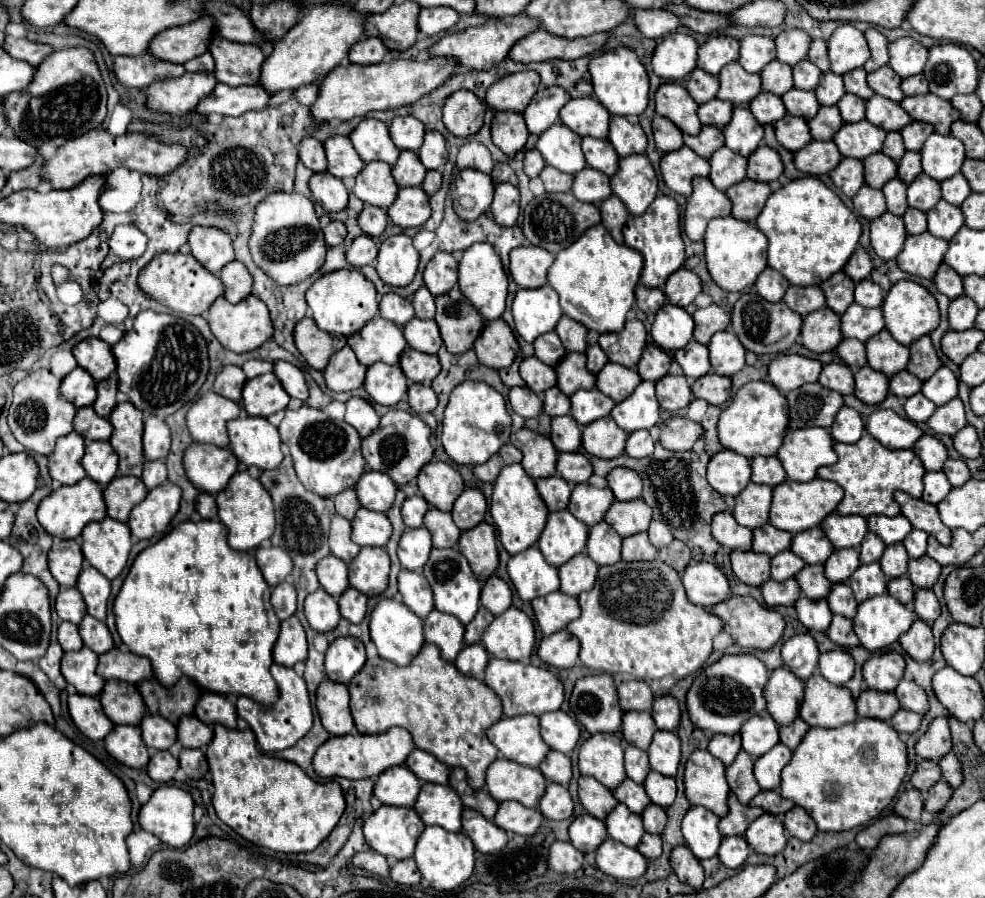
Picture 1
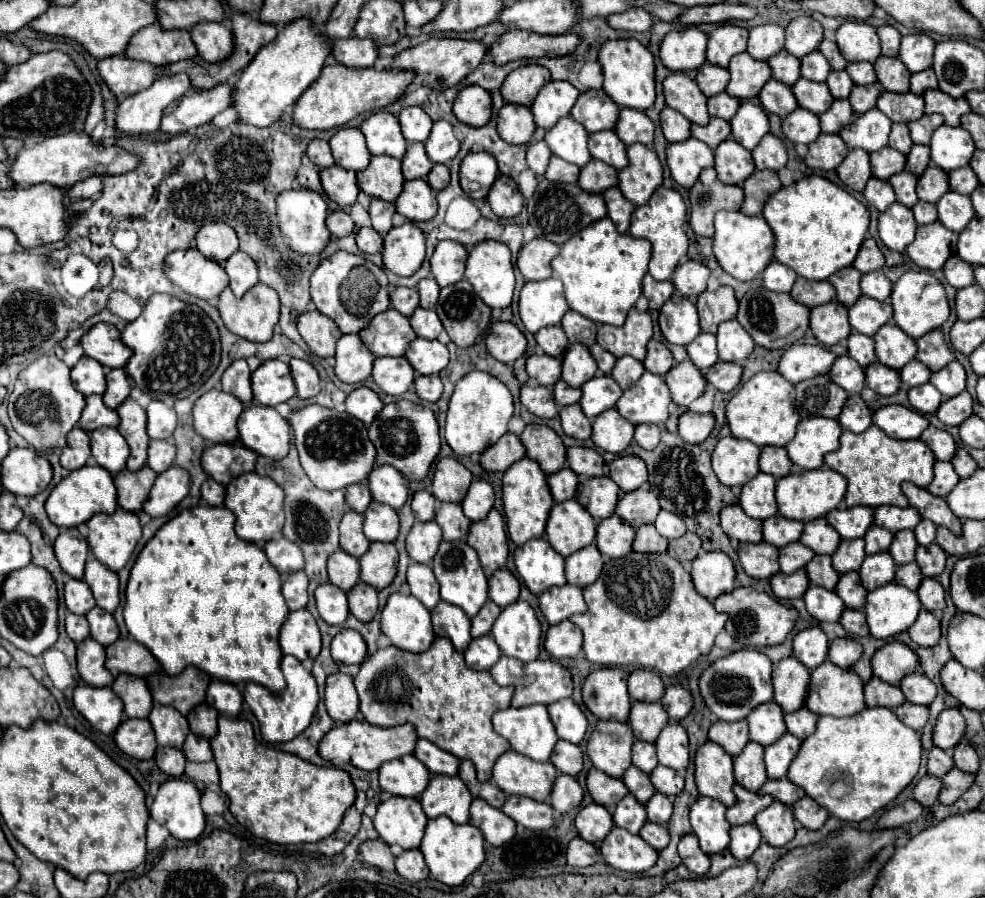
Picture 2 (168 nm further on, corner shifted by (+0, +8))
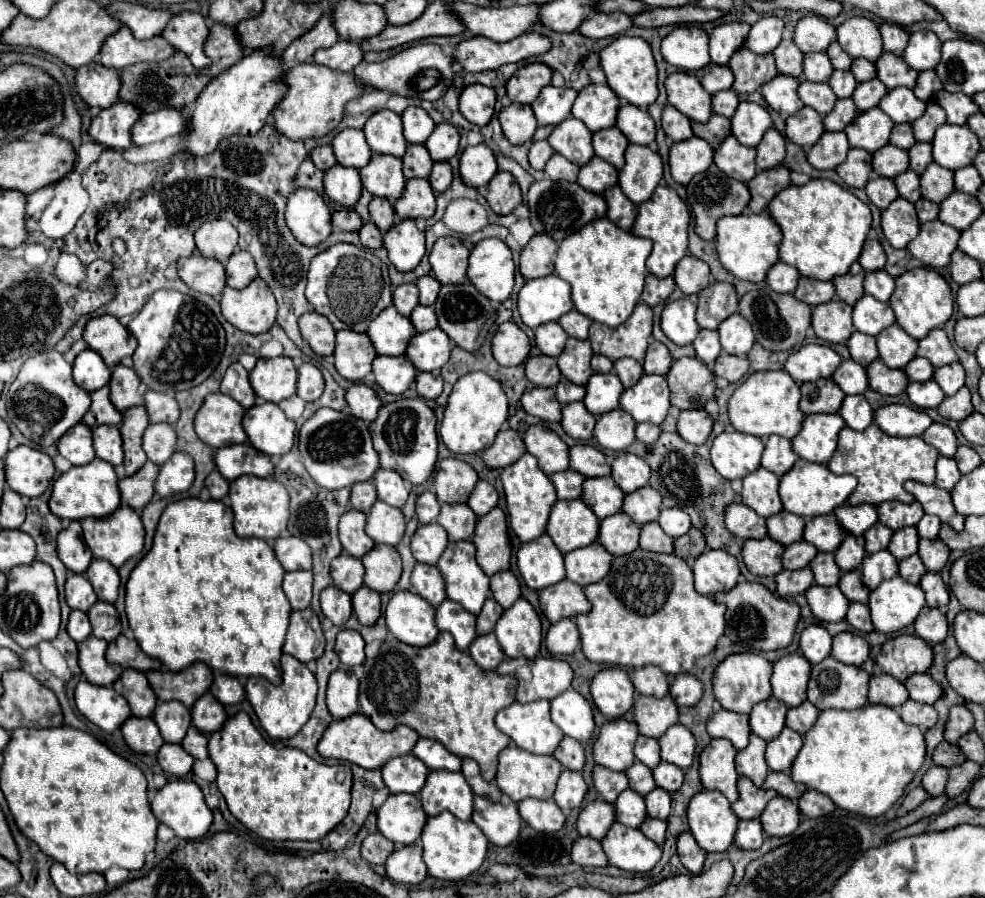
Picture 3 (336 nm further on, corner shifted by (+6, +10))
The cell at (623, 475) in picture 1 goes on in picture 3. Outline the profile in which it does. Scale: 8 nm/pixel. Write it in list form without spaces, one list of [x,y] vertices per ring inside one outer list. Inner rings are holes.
[[[620,454],[612,464],[612,478],[616,480],[616,484],[640,484],[640,486],[622,486],[622,490],[628,494],[648,484],[650,466],[636,454]]]

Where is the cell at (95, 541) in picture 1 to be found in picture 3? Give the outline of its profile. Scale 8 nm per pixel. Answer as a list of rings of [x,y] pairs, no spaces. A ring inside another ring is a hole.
[[[120,506],[114,514],[106,518],[84,518],[82,530],[84,530],[84,540],[92,550],[94,558],[108,560],[116,568],[120,568],[128,558],[140,554],[144,548],[144,526],[140,516],[130,506]]]

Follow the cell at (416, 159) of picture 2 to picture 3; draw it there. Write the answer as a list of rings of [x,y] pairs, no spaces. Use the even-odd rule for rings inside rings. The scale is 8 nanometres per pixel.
[[[410,144],[404,158],[404,176],[406,180],[410,178],[428,178],[430,170],[434,166],[428,150],[424,144]]]

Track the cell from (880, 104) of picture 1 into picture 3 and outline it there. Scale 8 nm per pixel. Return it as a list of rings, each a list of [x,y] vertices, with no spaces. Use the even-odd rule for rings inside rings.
[[[894,88],[882,100],[880,108],[894,118],[896,124],[914,122],[926,110],[926,104],[914,96],[910,88]]]

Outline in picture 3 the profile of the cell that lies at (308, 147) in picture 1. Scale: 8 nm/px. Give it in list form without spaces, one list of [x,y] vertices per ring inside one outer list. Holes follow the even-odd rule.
[[[316,146],[316,150],[312,150],[310,158],[312,158],[314,166],[320,168],[320,170],[328,170],[328,168],[332,168],[332,166],[338,164],[332,146]]]

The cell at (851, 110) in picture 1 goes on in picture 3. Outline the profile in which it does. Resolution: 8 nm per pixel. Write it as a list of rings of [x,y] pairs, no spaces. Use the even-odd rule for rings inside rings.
[[[874,78],[874,80],[868,80],[868,82],[860,84],[858,90],[856,90],[856,94],[852,98],[856,102],[856,108],[860,112],[864,112],[864,110],[870,110],[870,108],[878,106],[878,102],[882,100],[882,96],[886,92],[888,92],[888,88],[878,78]]]

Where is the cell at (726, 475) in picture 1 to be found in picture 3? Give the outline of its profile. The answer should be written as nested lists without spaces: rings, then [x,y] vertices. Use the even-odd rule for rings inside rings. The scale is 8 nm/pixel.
[[[726,430],[714,438],[710,458],[714,468],[726,478],[744,478],[760,468],[764,442],[758,436]]]

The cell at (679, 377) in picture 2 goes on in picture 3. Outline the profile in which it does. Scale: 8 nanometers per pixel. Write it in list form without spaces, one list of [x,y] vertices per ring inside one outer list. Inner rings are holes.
[[[698,358],[674,360],[666,378],[670,386],[670,402],[680,410],[704,408],[704,404],[714,398],[716,376]]]

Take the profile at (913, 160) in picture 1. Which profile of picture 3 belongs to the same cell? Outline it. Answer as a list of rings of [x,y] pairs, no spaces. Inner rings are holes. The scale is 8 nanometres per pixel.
[[[916,142],[910,148],[910,168],[916,168],[914,172],[922,174],[928,164],[932,164],[932,144]]]

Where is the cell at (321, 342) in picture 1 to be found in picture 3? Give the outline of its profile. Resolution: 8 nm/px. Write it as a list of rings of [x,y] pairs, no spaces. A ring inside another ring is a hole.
[[[306,312],[300,318],[300,330],[302,330],[302,338],[310,344],[310,348],[318,356],[332,356],[334,354],[336,330],[322,314]]]

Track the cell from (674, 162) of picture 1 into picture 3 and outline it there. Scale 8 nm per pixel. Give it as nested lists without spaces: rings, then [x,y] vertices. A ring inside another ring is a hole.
[[[698,136],[690,140],[674,142],[670,148],[670,172],[678,184],[688,184],[694,174],[704,172],[714,160],[714,150],[710,144]]]

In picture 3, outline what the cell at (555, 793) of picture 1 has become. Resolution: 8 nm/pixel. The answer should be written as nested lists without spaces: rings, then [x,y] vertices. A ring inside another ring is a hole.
[[[562,770],[558,788],[554,792],[556,804],[564,810],[570,812],[572,808],[578,808],[588,792],[588,786],[582,778],[582,772],[572,772],[572,770]]]

